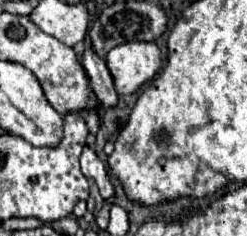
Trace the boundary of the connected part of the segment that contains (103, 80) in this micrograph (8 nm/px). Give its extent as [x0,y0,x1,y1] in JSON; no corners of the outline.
[83,41,119,109]

